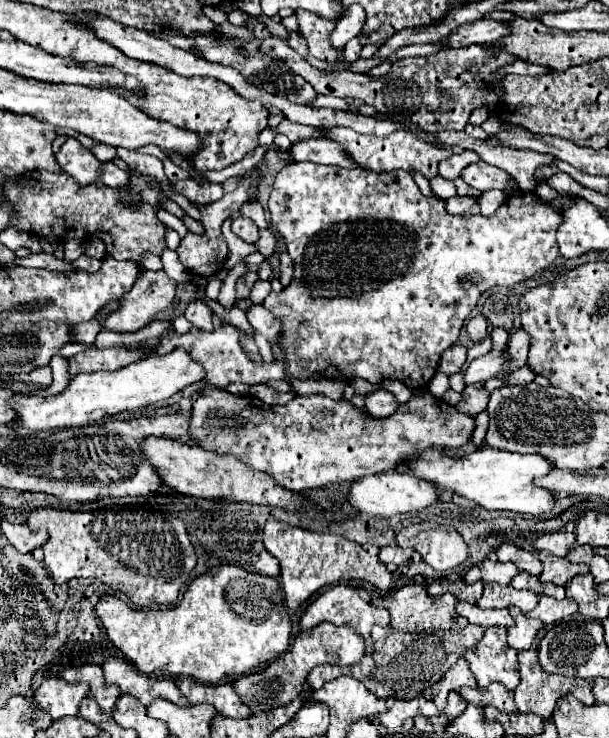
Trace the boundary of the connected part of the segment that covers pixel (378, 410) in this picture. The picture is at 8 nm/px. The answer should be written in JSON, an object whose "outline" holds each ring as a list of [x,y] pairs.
{"outline":[[[378,389],[366,397],[366,411],[370,411],[370,415],[388,417],[396,411],[396,407],[398,407],[398,403],[396,403],[394,395],[388,393],[386,389]]]}

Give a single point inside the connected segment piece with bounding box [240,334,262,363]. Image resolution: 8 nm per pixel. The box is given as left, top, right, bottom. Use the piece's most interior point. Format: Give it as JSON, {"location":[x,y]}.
{"location":[247,341]}

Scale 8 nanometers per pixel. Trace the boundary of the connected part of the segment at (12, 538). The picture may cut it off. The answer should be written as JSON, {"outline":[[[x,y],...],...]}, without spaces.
{"outline":[[[8,521],[2,523],[2,531],[4,535],[8,537],[10,545],[14,545],[20,553],[30,553],[34,551],[36,547],[44,545],[46,539],[48,539],[48,533],[44,529],[40,531],[32,531],[30,527],[26,525],[12,525]]]}

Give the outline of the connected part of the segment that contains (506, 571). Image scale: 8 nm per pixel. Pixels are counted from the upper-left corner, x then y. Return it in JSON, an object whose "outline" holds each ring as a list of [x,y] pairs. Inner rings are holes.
{"outline":[[[484,561],[482,565],[474,567],[474,579],[472,575],[468,573],[468,583],[474,583],[474,581],[484,581],[486,585],[488,583],[500,583],[500,585],[508,585],[512,581],[512,577],[518,573],[516,565],[514,563],[498,563],[498,561]]]}

